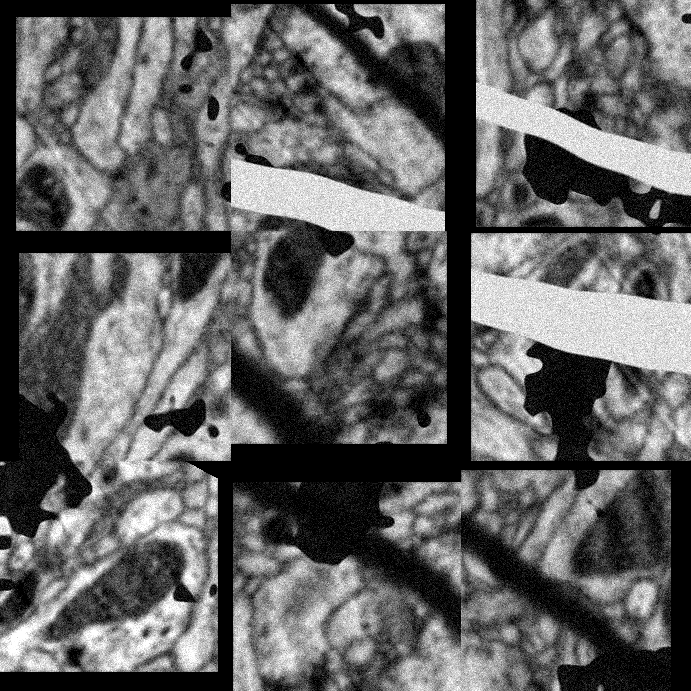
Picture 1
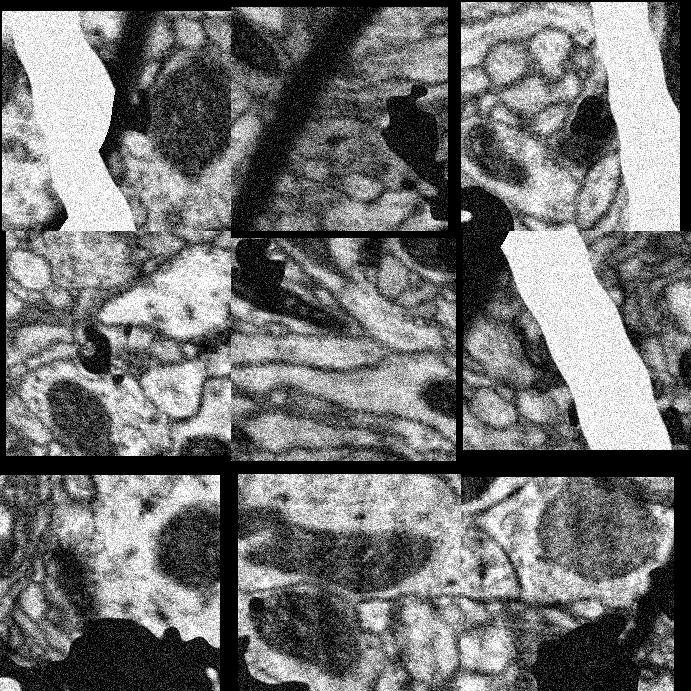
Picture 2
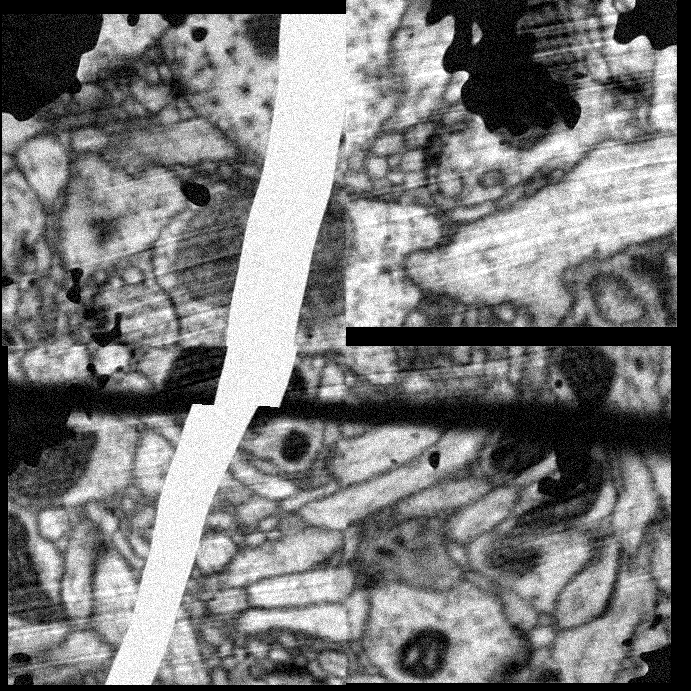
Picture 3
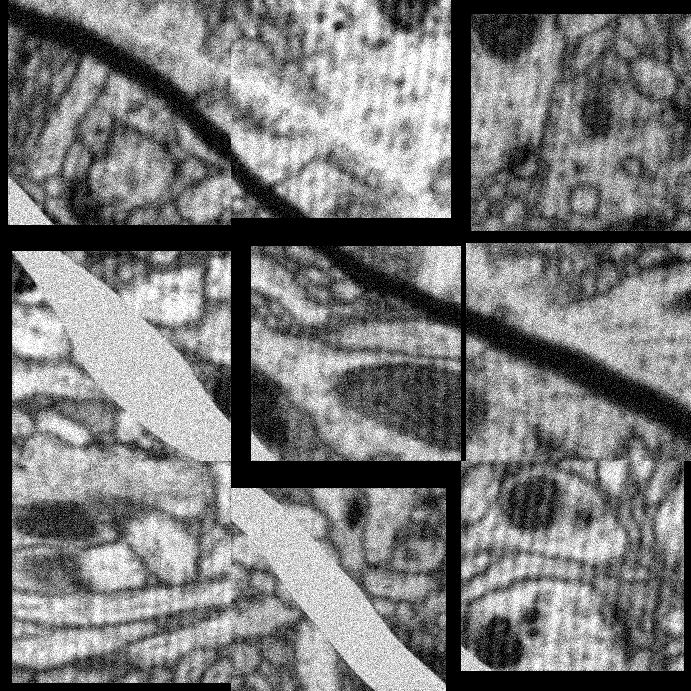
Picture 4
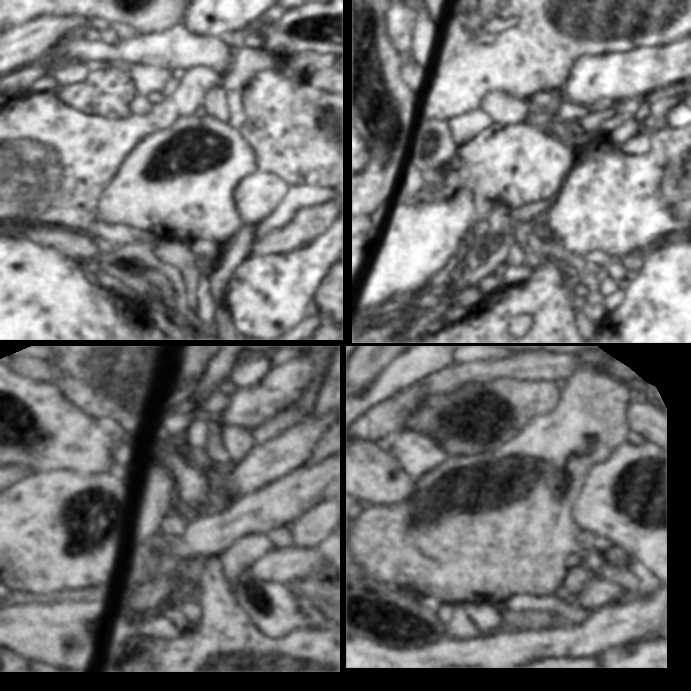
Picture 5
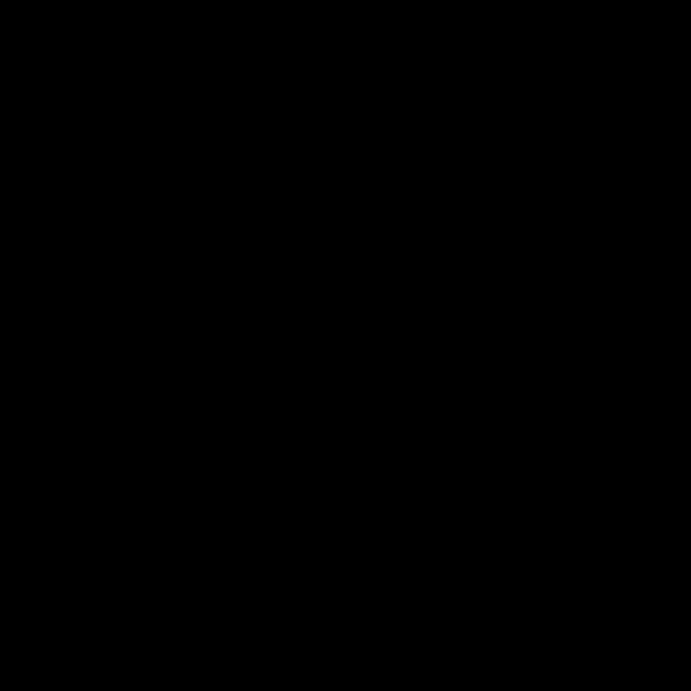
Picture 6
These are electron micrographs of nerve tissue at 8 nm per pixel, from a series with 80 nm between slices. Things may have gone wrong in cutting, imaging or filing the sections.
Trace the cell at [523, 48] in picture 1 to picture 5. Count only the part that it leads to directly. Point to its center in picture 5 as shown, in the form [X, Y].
[503, 109]

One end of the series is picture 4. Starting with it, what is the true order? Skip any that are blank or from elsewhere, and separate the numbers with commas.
4, 5, 2, 1, 3

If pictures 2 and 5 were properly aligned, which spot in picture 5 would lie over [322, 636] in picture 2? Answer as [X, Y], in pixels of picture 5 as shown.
[449, 418]

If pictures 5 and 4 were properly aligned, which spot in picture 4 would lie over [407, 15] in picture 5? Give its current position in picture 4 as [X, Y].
[621, 470]

